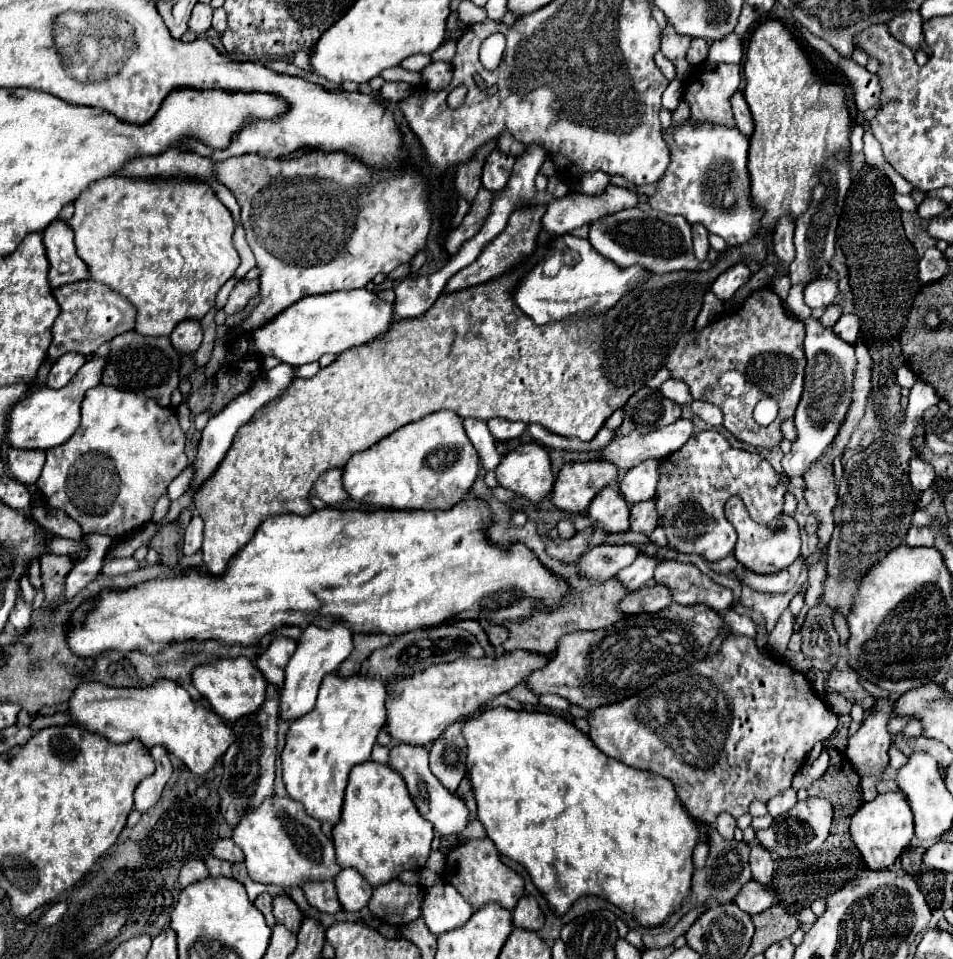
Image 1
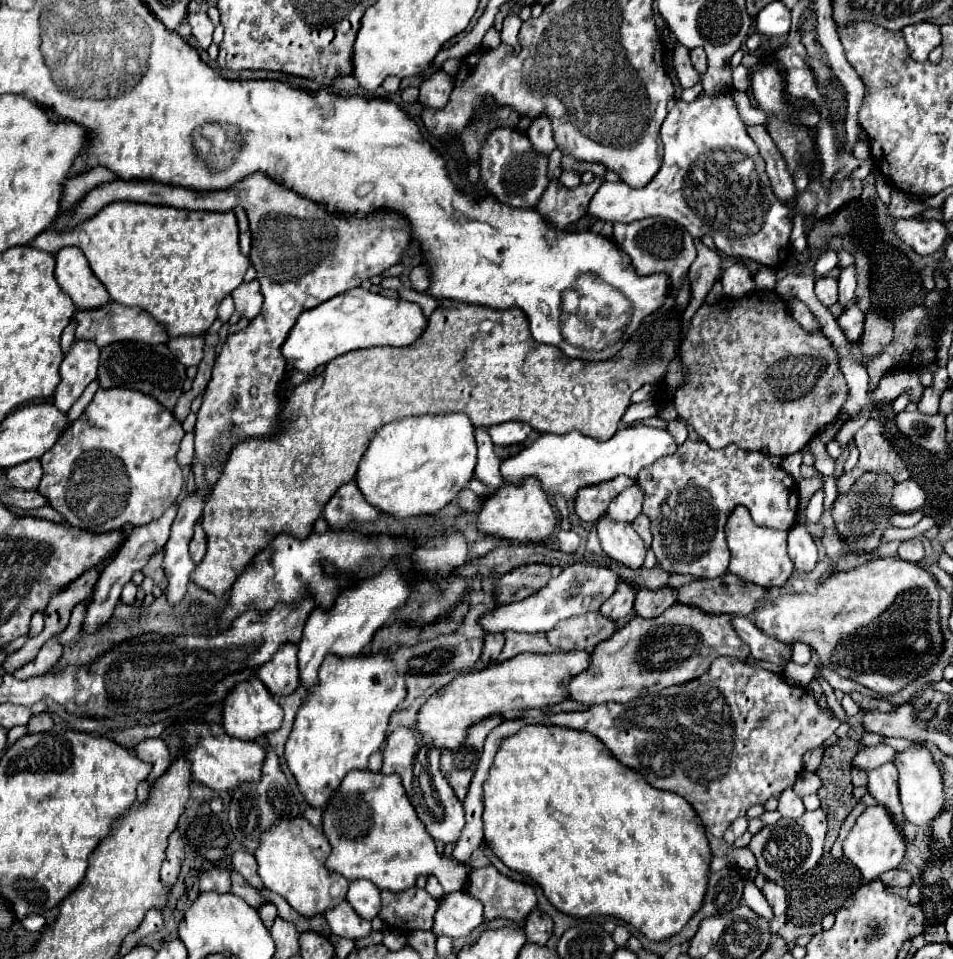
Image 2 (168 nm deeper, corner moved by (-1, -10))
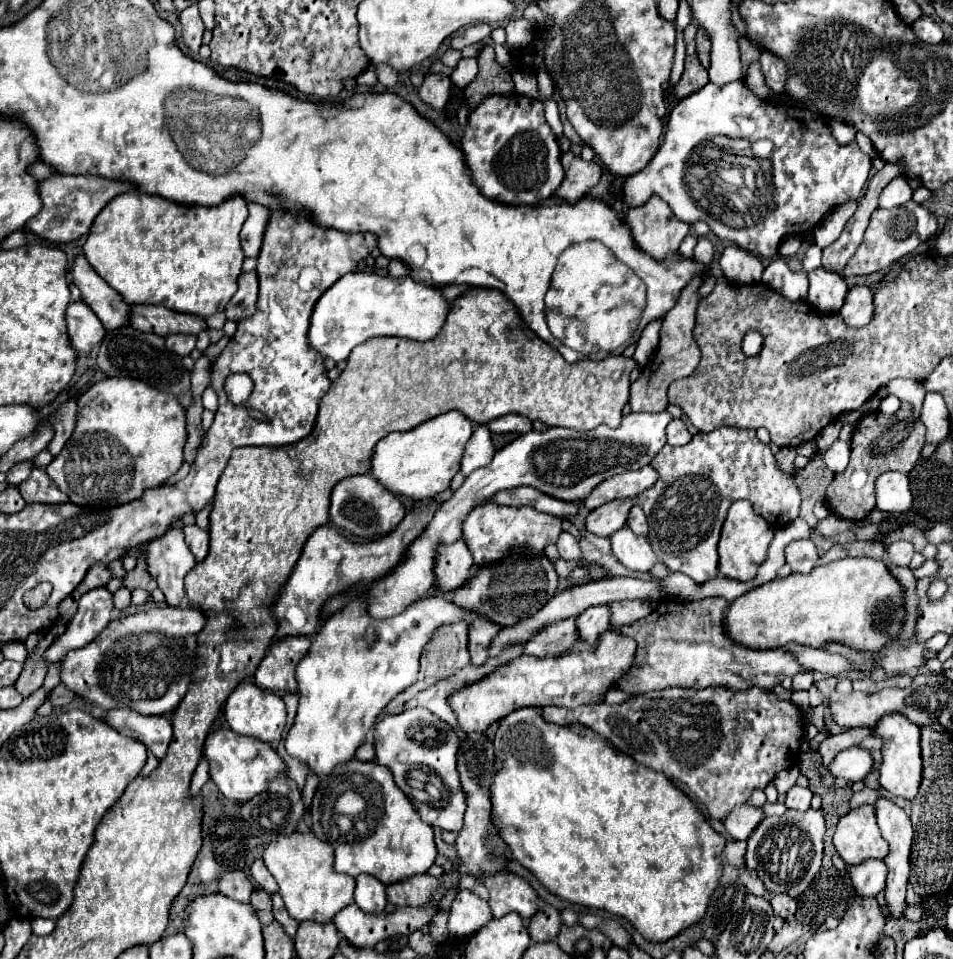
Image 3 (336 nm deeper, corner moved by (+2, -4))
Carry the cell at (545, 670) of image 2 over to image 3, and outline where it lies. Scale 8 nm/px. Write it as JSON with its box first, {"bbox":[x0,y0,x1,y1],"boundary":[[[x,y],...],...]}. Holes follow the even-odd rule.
{"bbox":[449,631,637,733],"boundary":[[[605,631],[595,645],[579,643],[569,653],[557,657],[517,657],[513,663],[499,667],[495,673],[487,675],[485,679],[457,691],[451,695],[449,703],[467,733],[485,729],[521,707],[577,707],[589,703],[601,703],[605,693],[617,685],[617,681],[629,671],[633,665],[637,651],[637,643],[633,639],[621,635],[619,631]]]}

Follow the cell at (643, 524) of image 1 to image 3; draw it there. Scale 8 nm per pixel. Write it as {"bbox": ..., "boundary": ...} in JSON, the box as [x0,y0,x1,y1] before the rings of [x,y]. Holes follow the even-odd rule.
{"bbox":[627,503,647,535],"boundary":[[[635,503],[631,513],[629,513],[629,519],[627,519],[627,527],[635,533],[635,535],[647,535],[647,519],[645,519],[645,513],[641,511],[641,507]]]}

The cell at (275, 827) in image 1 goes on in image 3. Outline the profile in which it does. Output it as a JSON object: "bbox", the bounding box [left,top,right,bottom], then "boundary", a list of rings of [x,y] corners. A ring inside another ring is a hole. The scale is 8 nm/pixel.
{"bbox":[263,833,355,923],"boundary":[[[293,833],[289,837],[279,837],[273,841],[265,853],[263,861],[279,885],[279,895],[285,901],[289,915],[297,921],[317,921],[329,923],[333,915],[353,903],[355,879],[333,871],[333,847],[319,841],[313,833]]]}

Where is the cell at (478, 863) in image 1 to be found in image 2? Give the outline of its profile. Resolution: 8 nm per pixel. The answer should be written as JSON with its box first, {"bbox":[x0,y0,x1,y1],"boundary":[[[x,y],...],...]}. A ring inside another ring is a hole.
{"bbox":[466,865,536,923],"boundary":[[[494,865],[470,873],[466,893],[482,901],[486,919],[510,919],[522,923],[536,905],[536,893],[530,885],[504,877]]]}

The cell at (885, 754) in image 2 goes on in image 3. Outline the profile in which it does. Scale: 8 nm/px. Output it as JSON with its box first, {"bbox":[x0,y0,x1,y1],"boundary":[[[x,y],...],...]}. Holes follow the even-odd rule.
{"bbox":[829,747,871,783],"boundary":[[[851,747],[851,749],[845,749],[841,751],[829,765],[829,773],[833,777],[843,777],[847,779],[849,783],[855,783],[855,781],[861,781],[863,777],[869,775],[871,771],[871,755],[867,749],[861,749],[861,747]]]}

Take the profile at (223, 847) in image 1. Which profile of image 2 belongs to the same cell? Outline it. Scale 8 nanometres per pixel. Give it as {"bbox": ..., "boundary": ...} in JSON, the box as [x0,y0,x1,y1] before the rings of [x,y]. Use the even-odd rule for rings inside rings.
{"bbox":[232,851,262,887],"boundary":[[[236,851],[232,855],[232,869],[242,873],[242,877],[252,885],[252,887],[262,887],[262,881],[256,873],[256,859],[248,851]]]}

